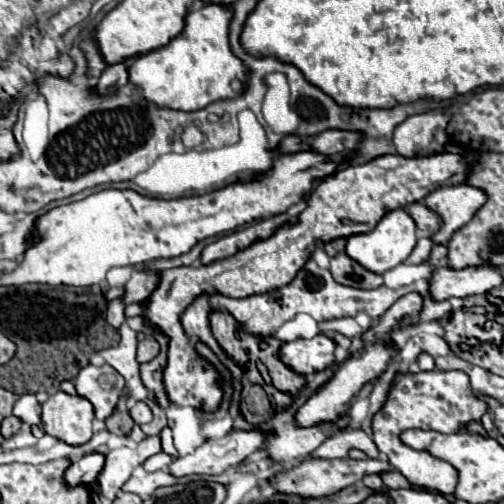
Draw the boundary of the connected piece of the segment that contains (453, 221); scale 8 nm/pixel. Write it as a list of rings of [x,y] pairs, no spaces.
[[[445,185],[431,191],[423,203],[441,219],[441,227],[431,235],[433,243],[447,245],[449,237],[457,229],[461,229],[465,223],[471,221],[471,217],[479,211],[479,207],[485,203],[485,193],[471,185]]]

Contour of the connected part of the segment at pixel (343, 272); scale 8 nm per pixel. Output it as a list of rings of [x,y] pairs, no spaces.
[[[339,253],[339,255],[335,255],[331,259],[329,271],[333,273],[333,279],[337,283],[341,283],[341,285],[359,287],[359,289],[375,289],[375,287],[383,285],[383,277],[381,275],[367,271],[357,261],[347,257],[345,253]]]

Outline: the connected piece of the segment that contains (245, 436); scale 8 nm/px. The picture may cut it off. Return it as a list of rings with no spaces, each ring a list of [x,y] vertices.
[[[259,429],[231,431],[229,435],[205,441],[193,453],[169,465],[173,477],[185,475],[221,475],[227,467],[241,463],[247,455],[261,449],[265,435]]]

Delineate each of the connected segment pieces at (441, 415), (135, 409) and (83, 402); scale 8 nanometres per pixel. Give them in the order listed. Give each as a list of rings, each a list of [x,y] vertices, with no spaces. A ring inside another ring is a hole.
[[[421,371],[417,375],[399,373],[395,385],[389,393],[385,407],[373,419],[373,441],[377,449],[387,455],[387,461],[407,477],[413,487],[435,491],[441,495],[451,495],[458,482],[454,467],[441,459],[435,459],[427,451],[417,451],[401,441],[401,433],[407,429],[433,429],[439,433],[455,433],[461,425],[465,427],[473,415],[473,421],[481,421],[487,405],[479,401],[471,387],[469,377],[463,371]]]
[[[137,401],[133,407],[131,407],[131,417],[137,425],[143,425],[143,423],[149,423],[153,419],[153,413],[151,409],[147,407],[147,403],[143,401]]]
[[[57,391],[41,405],[41,409],[43,427],[49,435],[65,441],[67,445],[83,445],[91,439],[93,405],[87,399]]]

